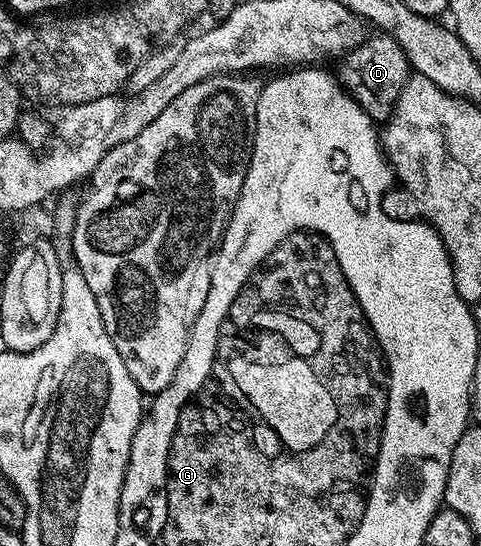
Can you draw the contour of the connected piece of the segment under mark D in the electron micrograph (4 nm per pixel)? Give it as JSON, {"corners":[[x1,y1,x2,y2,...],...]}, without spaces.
{"corners":[[369,35,359,47,349,50,340,58,341,66,335,69,335,76,341,85,367,111,367,115,375,123,388,121,397,105,403,87,409,82,411,70,409,60,399,47,399,43,388,35]]}

